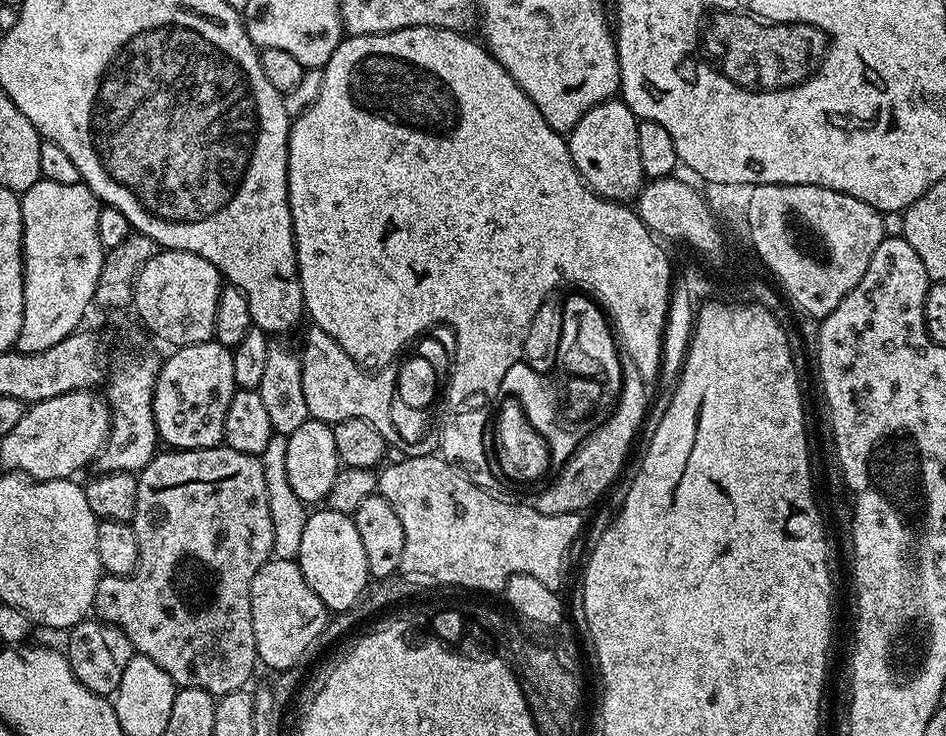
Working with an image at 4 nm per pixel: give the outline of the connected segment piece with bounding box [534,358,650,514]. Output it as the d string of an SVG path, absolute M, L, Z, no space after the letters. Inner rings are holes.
M621 359L620 373L623 376L619 384L620 397L615 401L615 407L607 420L585 436L572 456L563 461L562 467L556 473L556 479L535 497L534 506L542 514L583 513L584 508L591 509L616 483L616 476L620 473L624 460L633 451L636 432L642 426L650 403L649 385L642 378L642 374L638 374L638 366L634 366L632 360Z

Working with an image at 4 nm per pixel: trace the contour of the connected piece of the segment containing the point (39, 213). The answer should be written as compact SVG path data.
M40 179L20 196L24 227L24 317L14 348L18 352L41 352L58 346L81 327L88 307L93 307L95 287L99 284L106 250L98 238L98 214L101 203L88 185L81 182L66 186L63 182Z

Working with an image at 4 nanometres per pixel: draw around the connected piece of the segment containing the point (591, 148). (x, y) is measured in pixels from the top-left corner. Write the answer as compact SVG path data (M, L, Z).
M613 98L594 106L572 127L567 137L570 158L574 166L580 171L580 177L585 184L599 196L605 196L608 200L617 202L632 202L639 196L641 188L646 183L646 177L642 170L642 157L638 154L638 130L636 125L638 117L626 105L623 99Z

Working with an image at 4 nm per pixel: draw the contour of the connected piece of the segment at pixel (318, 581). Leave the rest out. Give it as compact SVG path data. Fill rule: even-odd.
M329 507L323 511L313 511L308 517L306 530L302 530L298 563L306 582L310 582L310 590L322 598L329 613L347 612L359 602L370 583L366 550L362 547L356 521L349 513L335 512Z

